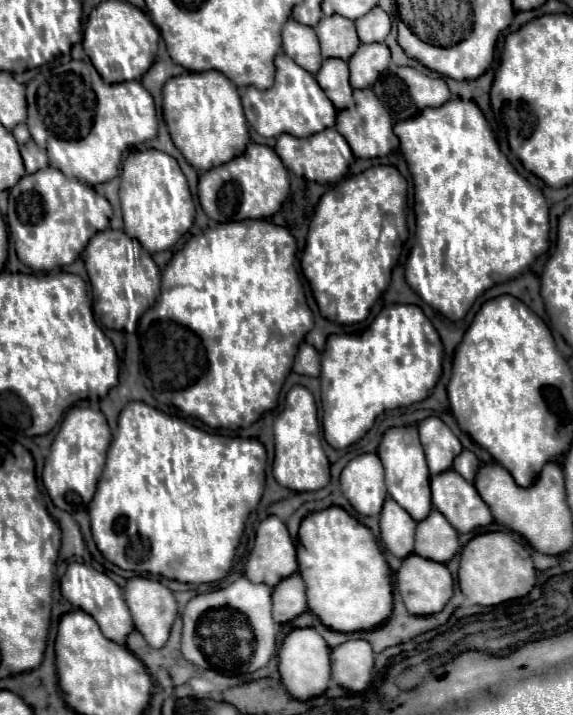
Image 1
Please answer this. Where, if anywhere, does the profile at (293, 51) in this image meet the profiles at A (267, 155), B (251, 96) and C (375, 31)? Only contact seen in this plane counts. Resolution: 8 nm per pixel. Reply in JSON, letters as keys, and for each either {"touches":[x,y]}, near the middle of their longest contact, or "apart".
{"A":"apart","B":{"touches":[298,64]},"C":"apart"}

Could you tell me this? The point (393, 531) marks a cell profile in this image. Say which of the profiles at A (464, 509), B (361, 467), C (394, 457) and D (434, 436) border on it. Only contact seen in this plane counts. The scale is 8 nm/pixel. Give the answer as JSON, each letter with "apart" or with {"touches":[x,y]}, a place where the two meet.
{"A":"apart","B":{"touches":[382,505]},"C":{"touches":[402,508]},"D":"apart"}

